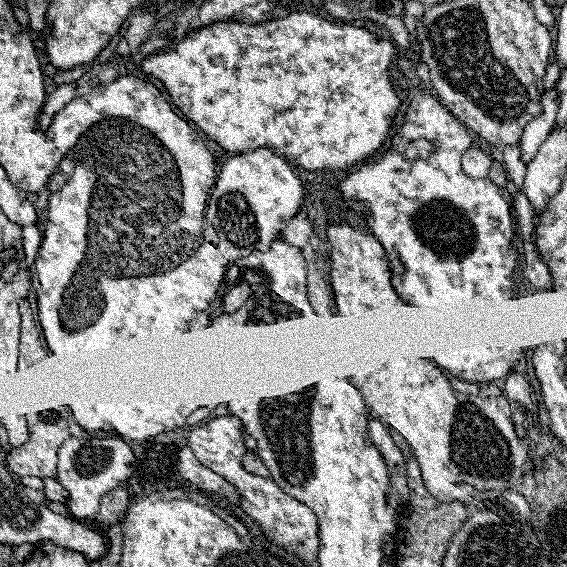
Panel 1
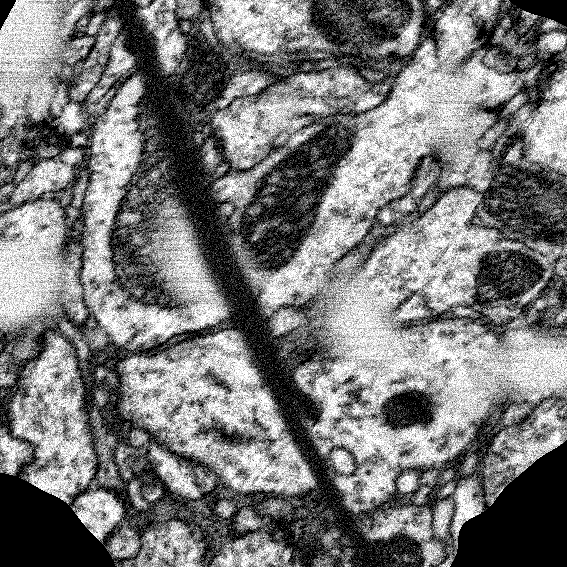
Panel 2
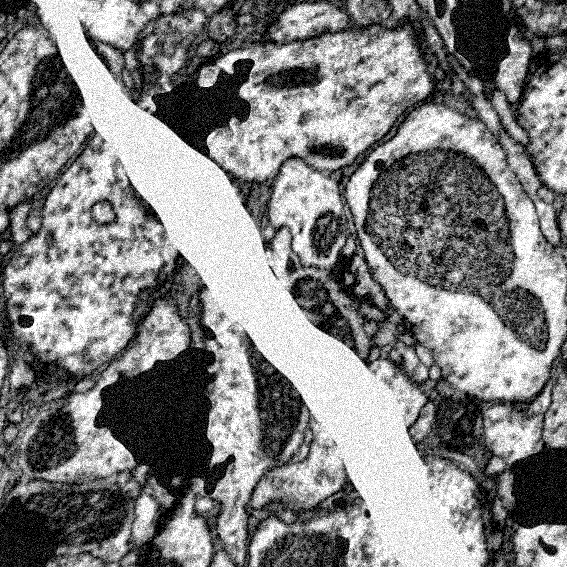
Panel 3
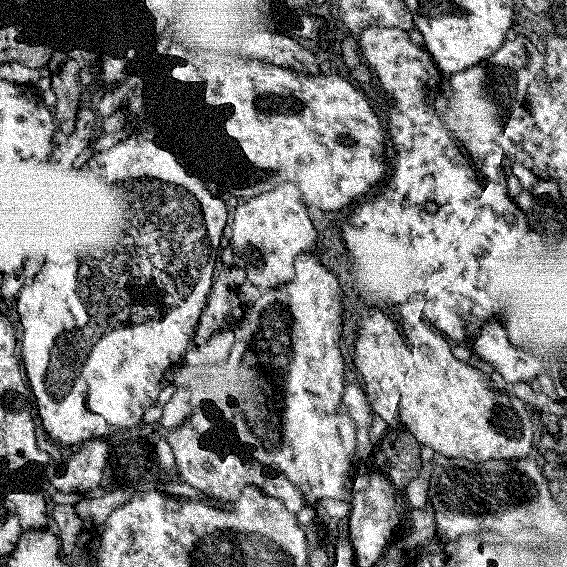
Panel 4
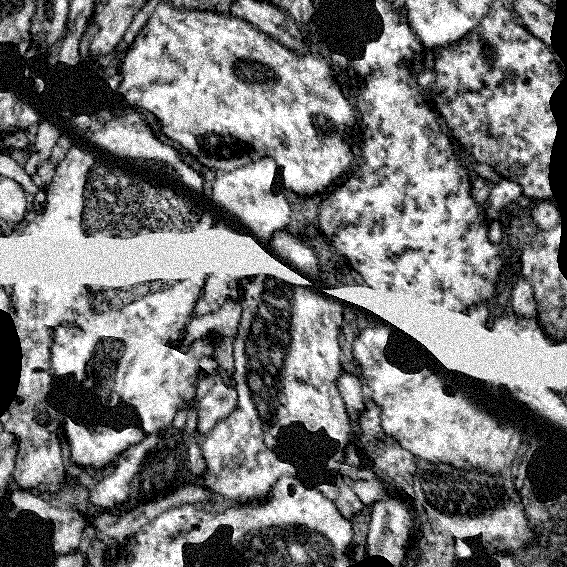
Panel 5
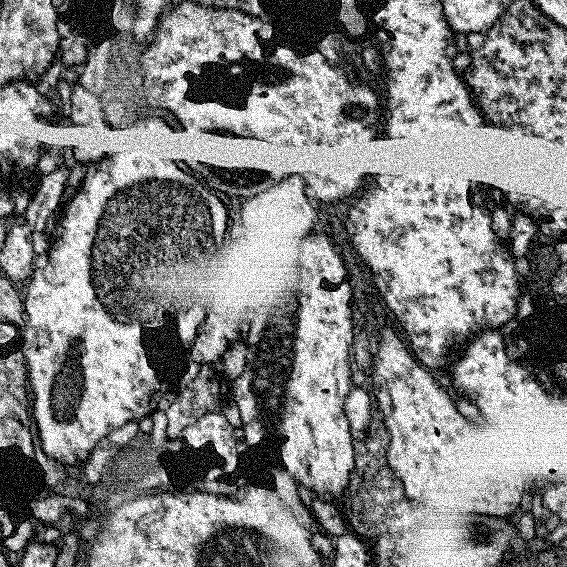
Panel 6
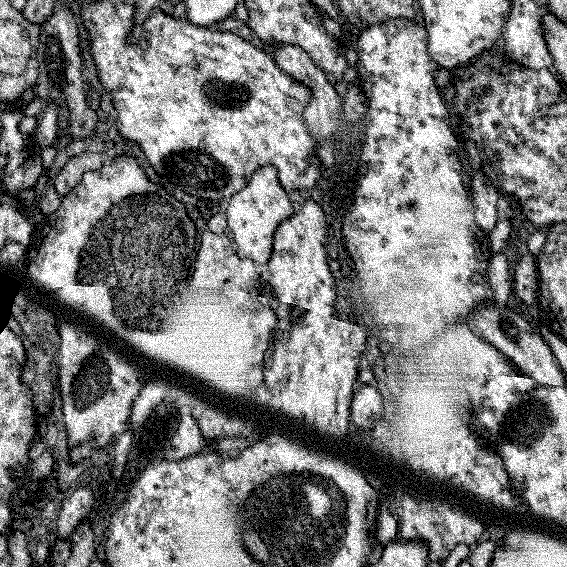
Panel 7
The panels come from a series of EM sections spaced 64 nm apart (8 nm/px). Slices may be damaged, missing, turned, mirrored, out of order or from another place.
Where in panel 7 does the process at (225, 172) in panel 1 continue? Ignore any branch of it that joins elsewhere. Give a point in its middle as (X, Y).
(253, 215)

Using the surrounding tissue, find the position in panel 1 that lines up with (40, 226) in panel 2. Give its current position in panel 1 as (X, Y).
(32, 159)

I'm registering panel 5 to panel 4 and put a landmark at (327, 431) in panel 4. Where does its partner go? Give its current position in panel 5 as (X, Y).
(323, 417)

